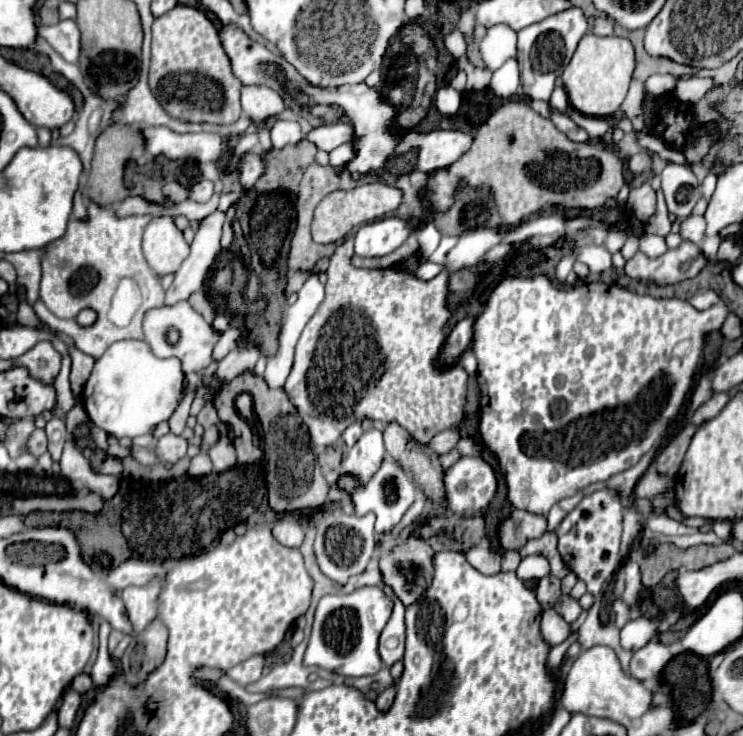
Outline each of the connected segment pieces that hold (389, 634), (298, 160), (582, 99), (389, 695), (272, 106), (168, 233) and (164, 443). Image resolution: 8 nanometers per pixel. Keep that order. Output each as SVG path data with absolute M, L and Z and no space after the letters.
M380 585L394 601L394 611L392 617L388 621L388 625L384 627L382 635L380 635L380 657L384 661L386 667L392 667L396 661L400 661L404 657L404 603L394 595L394 591L388 585Z
M302 139L296 145L286 145L284 149L270 149L262 153L262 159L266 163L264 175L256 181L256 191L276 191L290 185L290 191L294 191L302 179L302 171L314 163L316 145L308 139Z
M586 33L578 49L562 73L564 89L568 93L570 105L586 117L614 117L620 111L620 105L628 93L628 85L634 71L634 47L628 39L608 35L598 37Z
M394 685L392 687L388 687L388 689L384 689L384 691L380 691L378 693L378 699L376 699L376 707L380 709L380 711L388 711L390 709L390 705L392 705L392 701L394 701Z
M244 85L242 87L242 113L252 121L264 121L266 117L276 117L286 109L282 97L264 85Z
M152 217L144 229L142 253L148 265L162 277L176 273L186 259L190 247L182 237L182 231L174 225L172 217Z
M168 433L168 435L162 435L154 441L152 451L158 455L162 465L168 465L168 463L172 465L186 455L186 447L188 447L188 443L186 443L184 437Z

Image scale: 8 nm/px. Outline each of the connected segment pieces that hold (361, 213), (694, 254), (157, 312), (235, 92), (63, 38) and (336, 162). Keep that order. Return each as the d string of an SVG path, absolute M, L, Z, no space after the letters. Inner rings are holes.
M374 181L374 183L364 183L356 189L350 191L334 191L332 195L326 195L320 205L314 211L314 221L312 221L312 239L322 245L338 243L348 235L352 229L364 223L372 223L392 211L398 209L402 201L402 191L398 187L392 187L384 181Z
M684 241L674 249L668 249L664 255L650 259L644 255L646 279L658 285L670 285L684 279L692 279L708 263L702 249L696 243Z
M178 301L172 307L156 307L144 315L144 341L156 357L178 357L184 373L196 373L212 361L212 349L218 343L218 333L204 321L204 317L190 307L188 301Z
M176 5L152 25L148 85L166 113L178 121L230 125L240 117L240 87L212 21L194 7ZM196 109L196 111L184 111Z
M58 21L54 25L38 25L36 29L68 63L78 63L80 31L76 21Z
M340 145L330 151L330 165L332 167L342 167L354 157L354 145Z

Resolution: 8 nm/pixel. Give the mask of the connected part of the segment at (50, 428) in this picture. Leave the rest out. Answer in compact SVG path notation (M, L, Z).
M50 419L44 427L46 437L48 437L48 453L52 455L54 461L60 461L62 455L62 445L68 439L68 431L66 431L66 423L62 419Z

